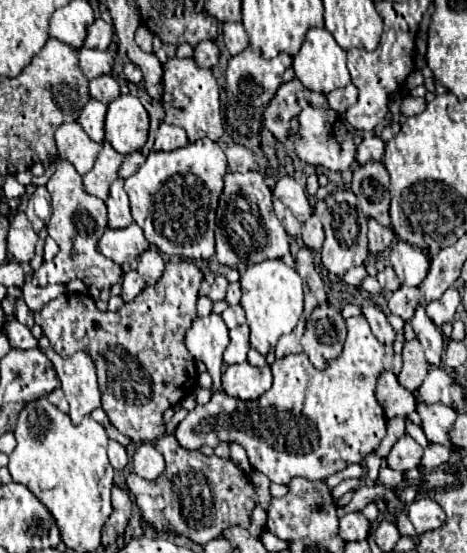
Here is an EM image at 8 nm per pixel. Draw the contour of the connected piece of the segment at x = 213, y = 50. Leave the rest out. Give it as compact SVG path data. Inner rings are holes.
M206 39L202 41L196 49L194 49L194 61L198 67L214 67L218 63L218 55L220 55L220 49L214 41Z

